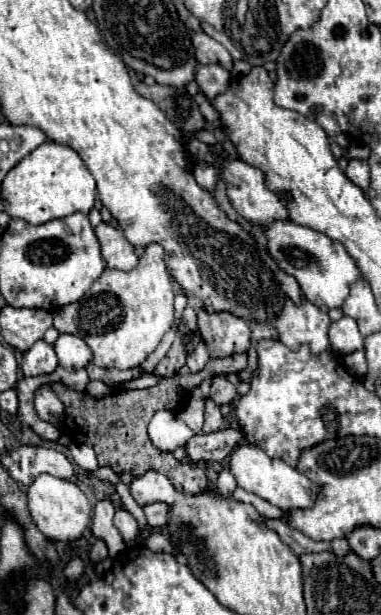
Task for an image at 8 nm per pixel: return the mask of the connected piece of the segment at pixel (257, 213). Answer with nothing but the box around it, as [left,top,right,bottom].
[221,159,291,227]

